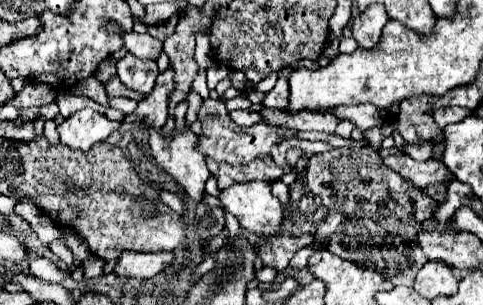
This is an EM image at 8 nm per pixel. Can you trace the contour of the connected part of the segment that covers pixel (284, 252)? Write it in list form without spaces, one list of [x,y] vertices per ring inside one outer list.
[[[276,235],[276,237],[266,237],[260,239],[258,243],[258,253],[262,257],[262,263],[274,269],[286,269],[292,255],[302,249],[308,247],[312,243],[312,235]]]

